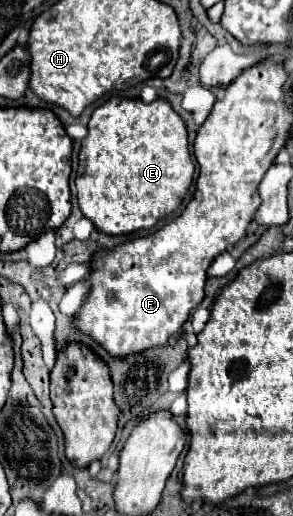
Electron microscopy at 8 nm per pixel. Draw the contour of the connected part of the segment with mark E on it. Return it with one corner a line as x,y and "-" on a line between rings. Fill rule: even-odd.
126,97
108,99
90,117
88,135
82,141
78,161
78,205
84,217
88,217
98,231
108,235
126,235
138,229
154,227
162,217
178,209
194,177
194,163
188,149
186,123
166,99
156,99
152,103

